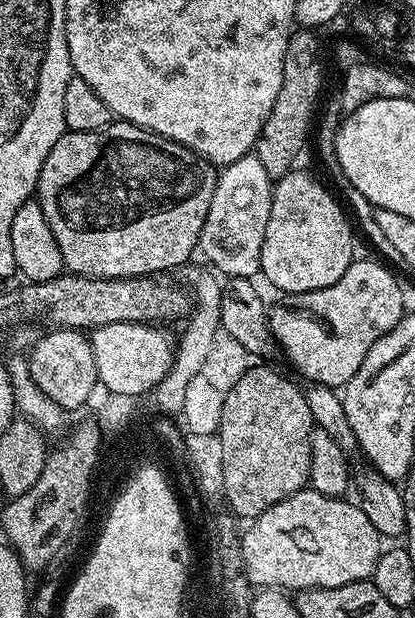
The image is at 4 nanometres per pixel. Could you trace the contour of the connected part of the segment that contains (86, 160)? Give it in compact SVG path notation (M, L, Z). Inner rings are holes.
M115 120L113 123L83 133L65 132L61 139L48 151L48 159L44 159L44 167L38 176L36 200L44 211L44 219L48 219L48 227L52 227L52 235L56 235L56 243L60 247L62 264L71 273L78 277L149 277L162 275L165 269L174 269L185 266L190 257L199 248L202 239L202 228L208 219L208 207L212 203L212 195L216 191L219 170L210 162L194 153L188 147L176 143L167 137L156 135L147 129L136 127L127 121Z

